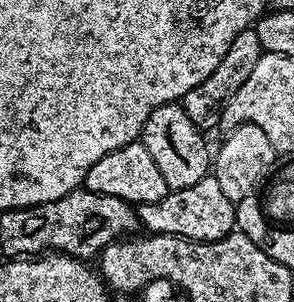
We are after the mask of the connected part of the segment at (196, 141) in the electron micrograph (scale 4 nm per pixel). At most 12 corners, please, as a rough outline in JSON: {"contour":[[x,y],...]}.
{"contour":[[180,103],[151,113],[139,140],[169,191],[211,172],[206,133]]}

